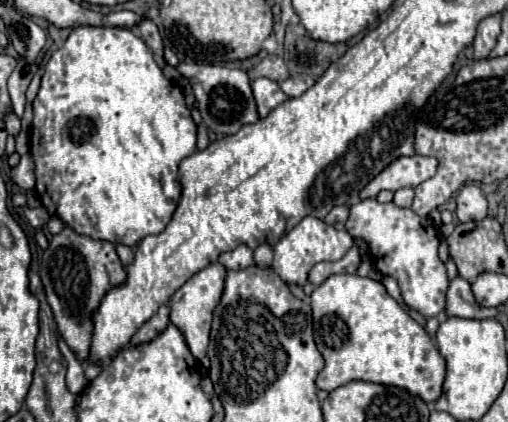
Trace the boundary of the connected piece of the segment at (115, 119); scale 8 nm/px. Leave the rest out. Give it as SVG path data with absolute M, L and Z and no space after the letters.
M110 25L74 27L66 43L46 63L42 85L40 85L38 97L34 99L32 107L34 107L34 121L32 121L32 133L30 133L30 153L36 163L36 193L42 205L50 211L50 215L60 217L68 227L72 227L80 235L88 235L92 239L104 239L114 245L124 243L130 247L136 245L142 237L150 233L160 233L168 225L178 205L178 199L180 199L178 165L184 157L196 151L196 125L184 103L184 95L180 87L162 75L162 69L156 65L152 51L146 47L146 43L136 33L132 33L130 29L110 27Z

